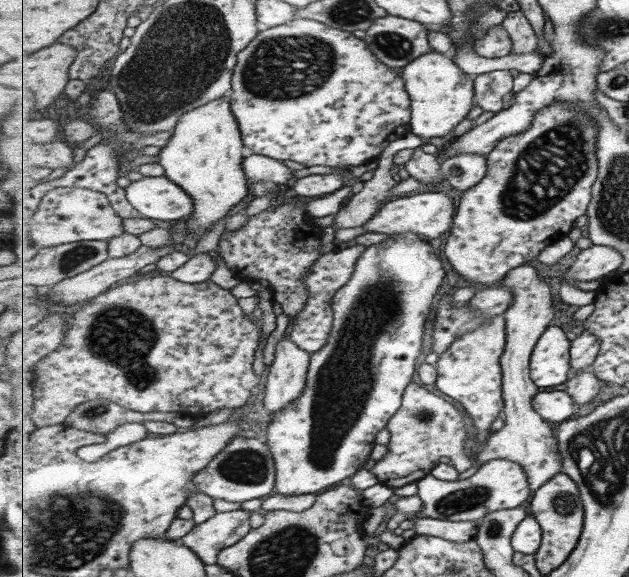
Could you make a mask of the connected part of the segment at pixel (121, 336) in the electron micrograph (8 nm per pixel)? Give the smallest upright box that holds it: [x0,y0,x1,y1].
[30,273,262,428]

